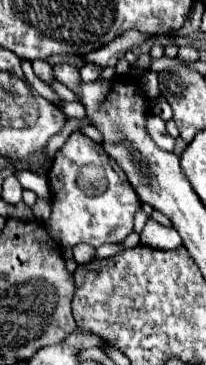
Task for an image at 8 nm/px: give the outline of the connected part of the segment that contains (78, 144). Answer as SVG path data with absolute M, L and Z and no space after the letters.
M78 131L68 137L52 161L48 181L54 201L46 227L56 243L64 247L74 247L78 243L88 243L92 247L100 247L104 243L120 245L134 231L134 215L142 203L122 169L112 163L100 143L94 143L90 137Z

